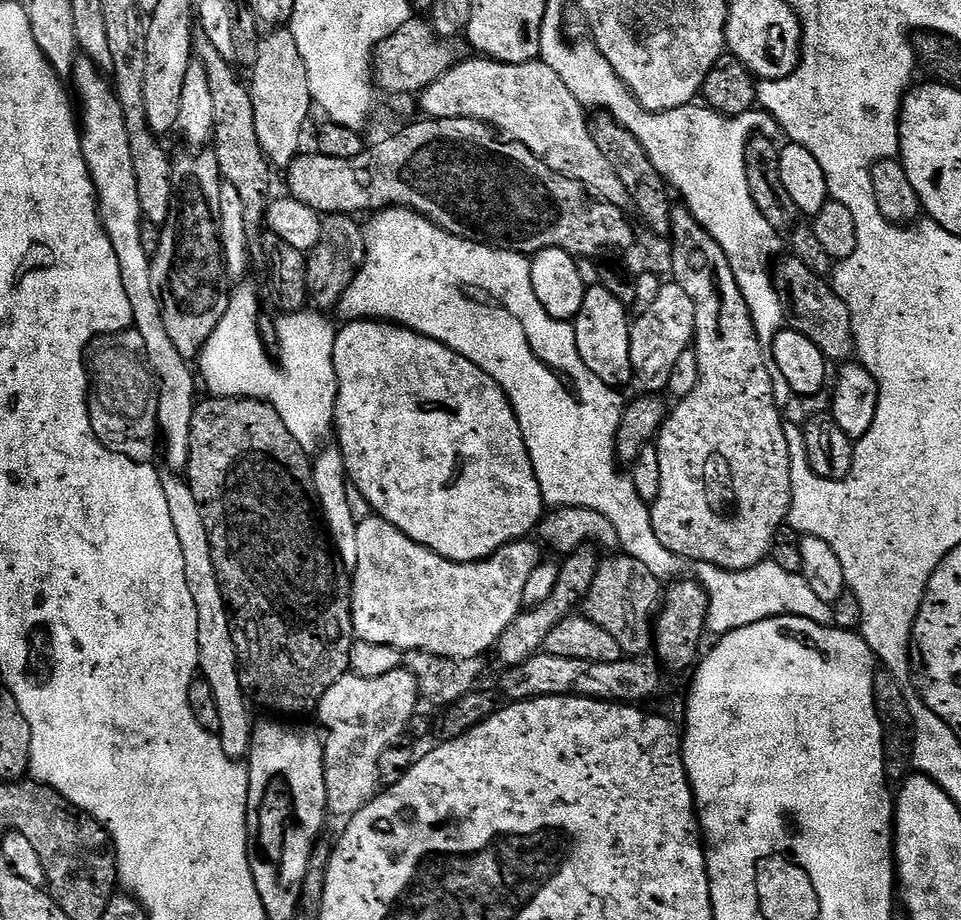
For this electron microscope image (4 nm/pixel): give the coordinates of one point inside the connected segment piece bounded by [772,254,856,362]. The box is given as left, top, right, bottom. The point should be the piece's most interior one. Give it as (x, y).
(811, 305)

